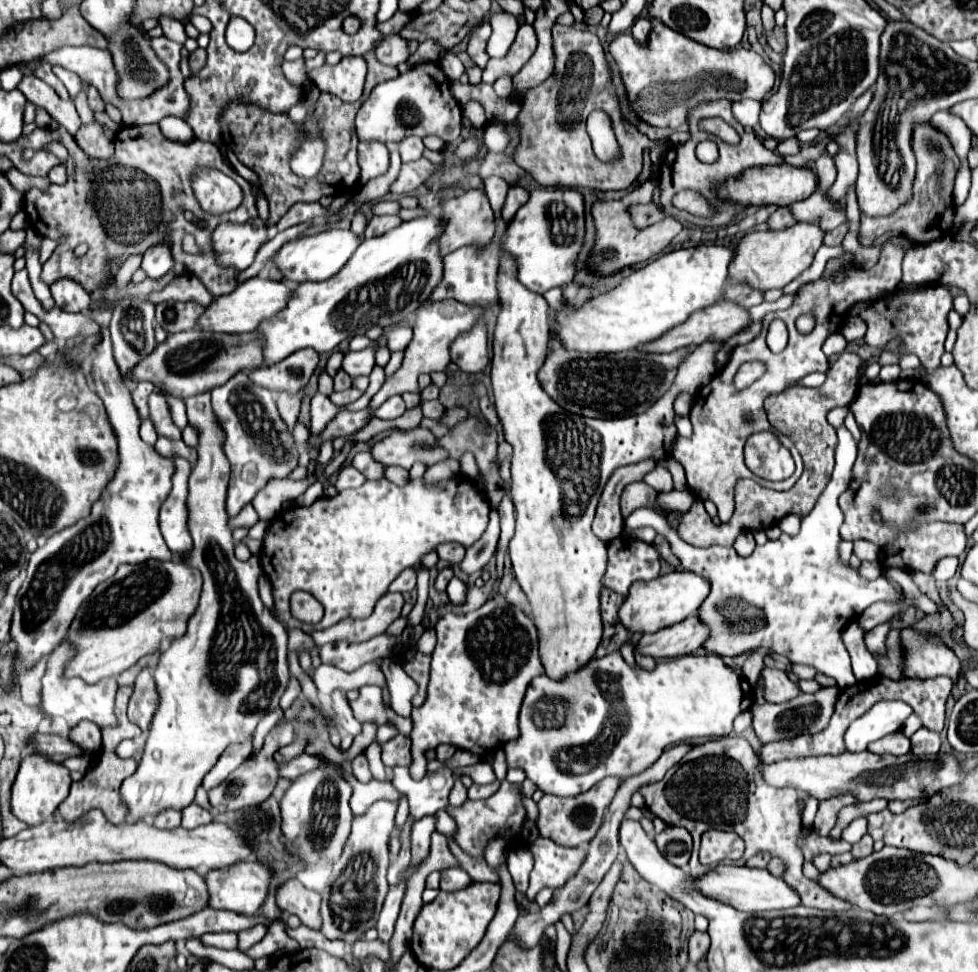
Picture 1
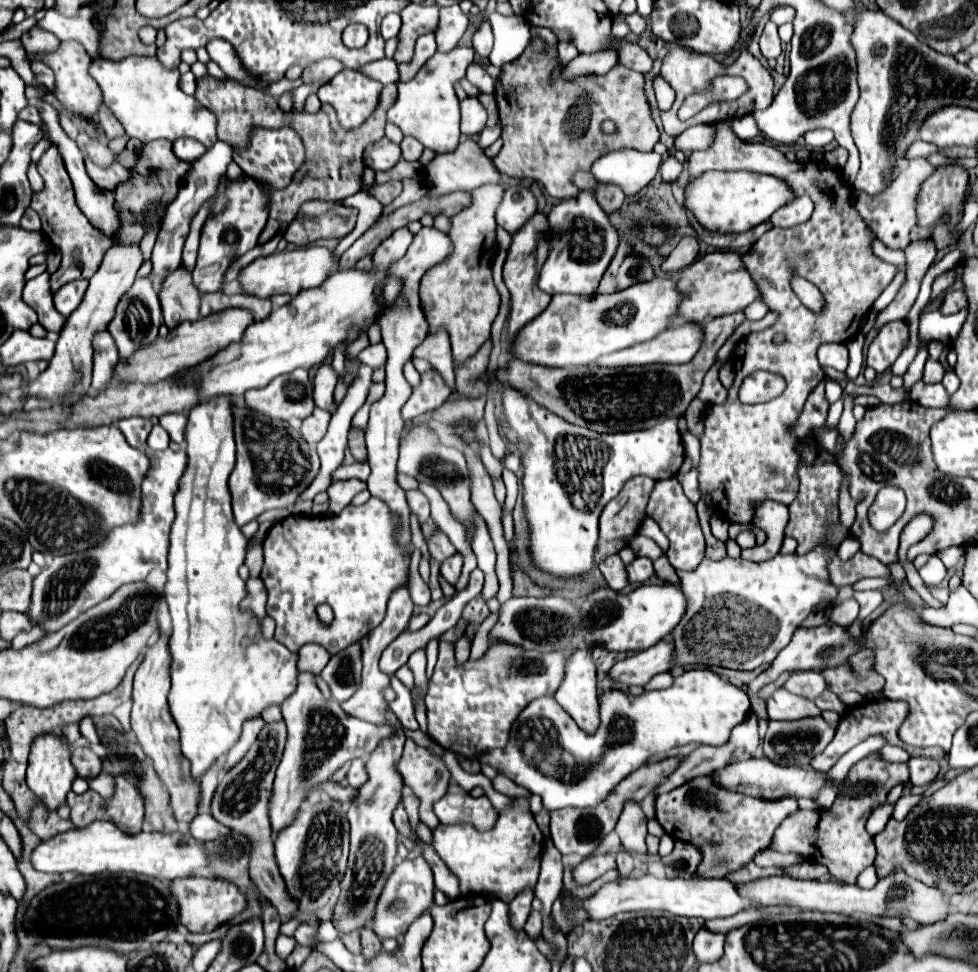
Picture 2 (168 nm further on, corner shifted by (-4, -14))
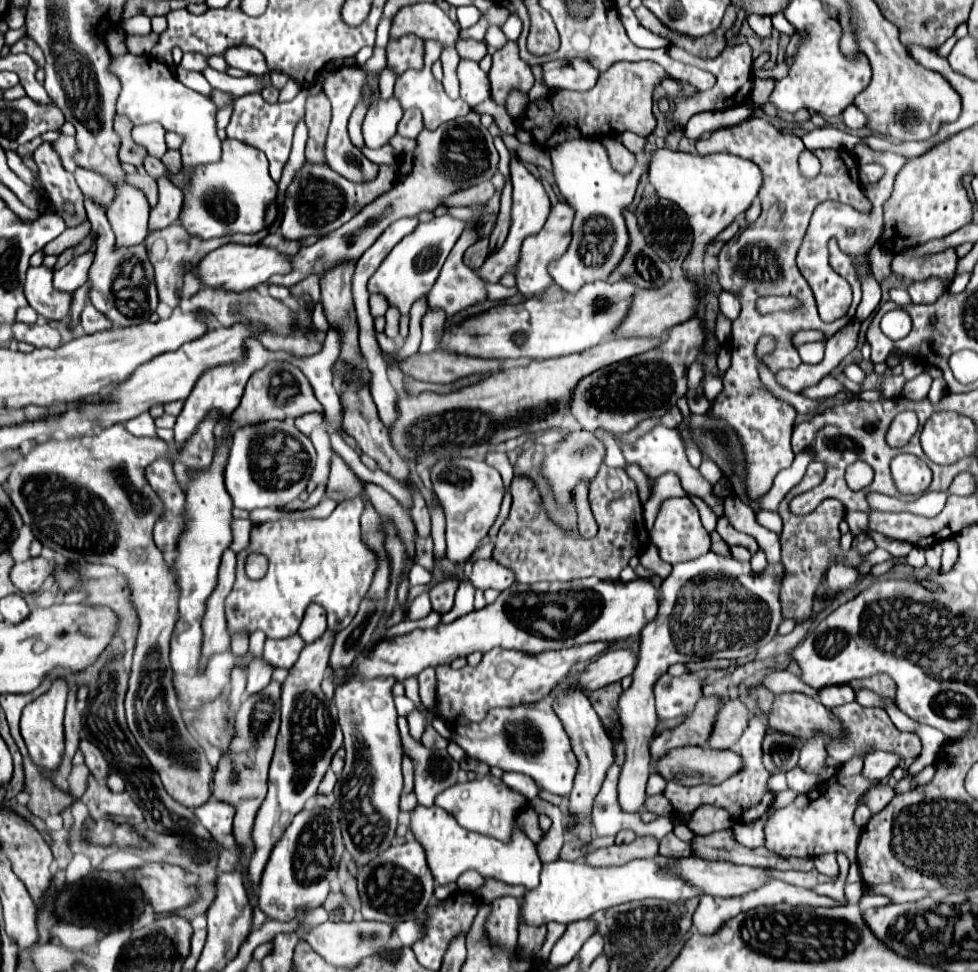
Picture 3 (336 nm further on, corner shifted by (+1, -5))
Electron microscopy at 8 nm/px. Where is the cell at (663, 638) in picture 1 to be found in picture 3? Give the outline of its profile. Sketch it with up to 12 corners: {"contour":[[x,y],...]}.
{"contour":[[608,649],[576,675],[580,689],[602,689],[632,675],[638,653]]}

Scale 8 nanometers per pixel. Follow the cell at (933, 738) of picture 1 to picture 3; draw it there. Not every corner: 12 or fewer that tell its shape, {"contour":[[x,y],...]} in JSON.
{"contour":[[874,751],[862,773],[868,779],[888,777],[902,759],[894,753]]}

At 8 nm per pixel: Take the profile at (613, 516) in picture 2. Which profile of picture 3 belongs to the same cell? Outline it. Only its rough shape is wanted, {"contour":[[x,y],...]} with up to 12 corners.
{"contour":[[602,465],[600,527],[564,539],[532,481],[514,477],[492,559],[516,583],[616,581],[650,541],[638,487]]}

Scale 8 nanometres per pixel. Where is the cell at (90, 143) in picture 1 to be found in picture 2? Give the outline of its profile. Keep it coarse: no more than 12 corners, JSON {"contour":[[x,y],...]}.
{"contour":[[85,158],[87,174],[107,192],[127,180],[131,172],[121,164],[95,166]]}

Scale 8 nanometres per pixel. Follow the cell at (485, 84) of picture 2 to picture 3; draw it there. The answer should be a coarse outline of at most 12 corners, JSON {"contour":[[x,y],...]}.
{"contour":[[460,41],[456,49],[462,59],[476,63],[486,55],[486,43]]}

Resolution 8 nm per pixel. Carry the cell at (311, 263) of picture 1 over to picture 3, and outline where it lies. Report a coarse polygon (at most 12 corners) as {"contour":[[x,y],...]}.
{"contour":[[224,245],[198,263],[208,287],[244,293],[292,271],[266,245]]}

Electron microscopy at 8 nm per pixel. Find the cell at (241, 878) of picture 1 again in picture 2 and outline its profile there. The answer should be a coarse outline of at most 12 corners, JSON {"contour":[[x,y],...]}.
{"contour":[[179,878],[169,890],[189,932],[211,932],[245,908],[235,884]]}

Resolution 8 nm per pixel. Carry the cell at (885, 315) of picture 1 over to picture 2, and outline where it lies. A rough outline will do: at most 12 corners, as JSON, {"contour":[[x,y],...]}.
{"contour":[[927,360],[923,382],[937,384],[945,376],[941,362]]}

